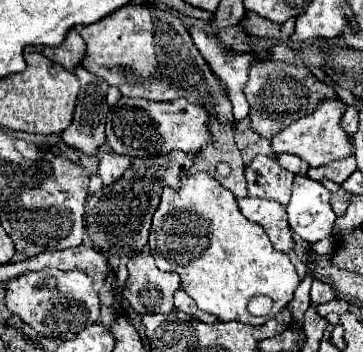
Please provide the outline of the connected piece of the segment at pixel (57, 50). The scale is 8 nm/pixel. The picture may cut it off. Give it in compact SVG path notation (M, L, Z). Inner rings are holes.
M70 29L58 47L42 47L42 53L48 59L68 67L68 71L72 71L72 67L76 67L82 61L84 51L86 51L86 45L84 45L78 29Z

